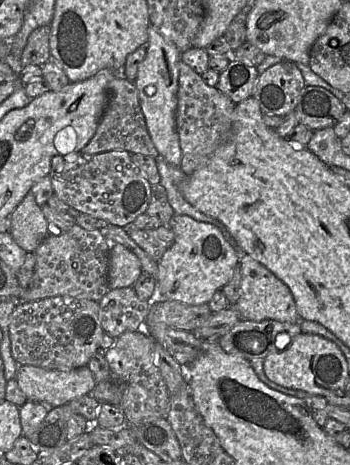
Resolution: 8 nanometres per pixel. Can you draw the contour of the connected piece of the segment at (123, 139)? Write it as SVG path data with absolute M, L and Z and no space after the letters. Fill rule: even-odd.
M127 78L116 79L109 84L108 101L95 134L80 152L92 155L113 150L124 150L130 154L142 154L155 159L159 155L146 127L138 90L134 82Z

